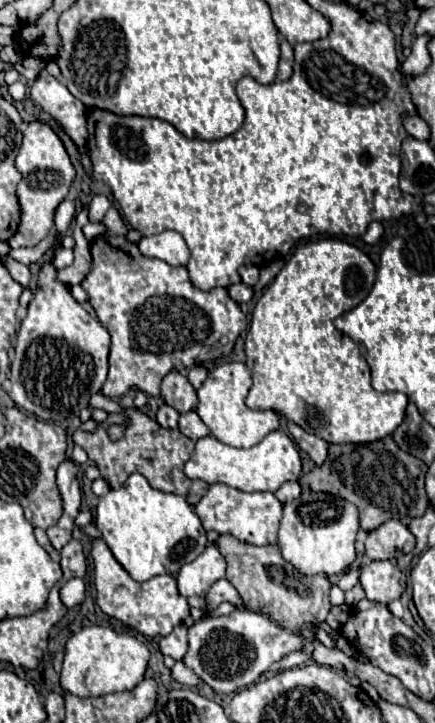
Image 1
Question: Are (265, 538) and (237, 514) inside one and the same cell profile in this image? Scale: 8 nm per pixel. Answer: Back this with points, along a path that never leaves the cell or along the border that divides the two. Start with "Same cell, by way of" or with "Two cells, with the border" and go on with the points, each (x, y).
Same cell, by way of (259, 534)

